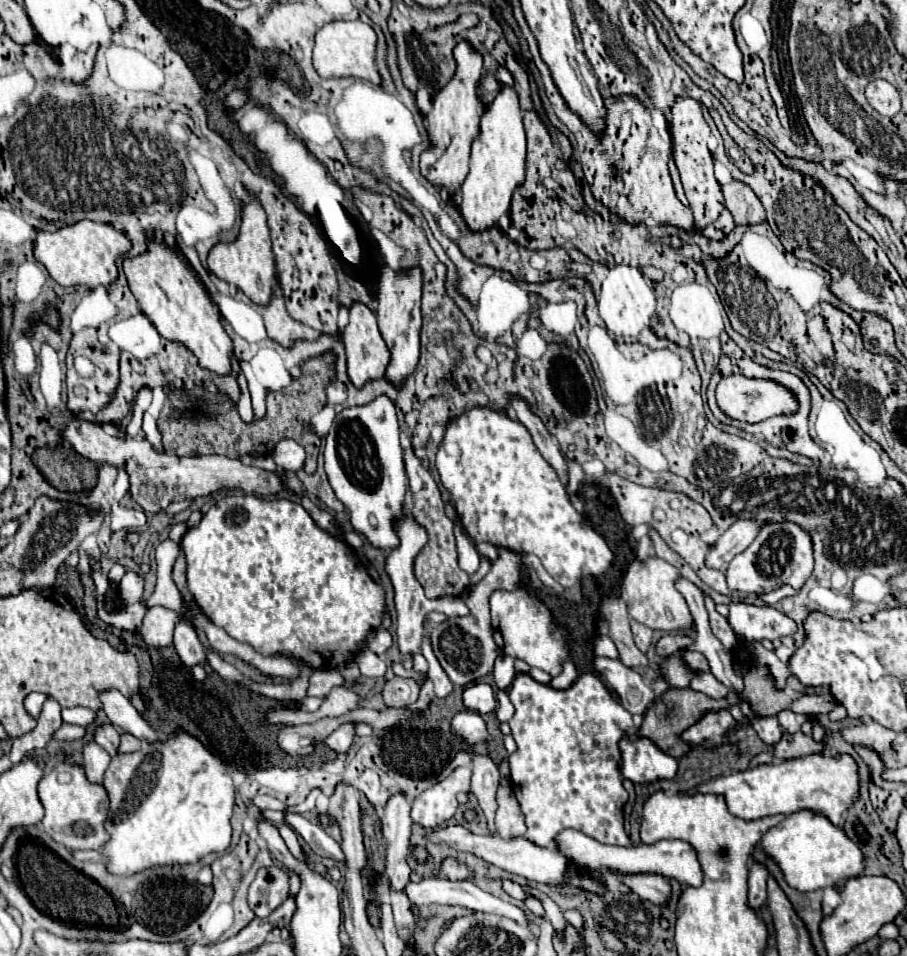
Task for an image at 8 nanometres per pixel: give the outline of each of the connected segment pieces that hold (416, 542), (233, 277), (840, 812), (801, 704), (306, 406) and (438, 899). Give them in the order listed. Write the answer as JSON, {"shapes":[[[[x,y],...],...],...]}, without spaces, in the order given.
{"shapes":[[[[405,510],[405,516],[401,516],[401,520],[397,520],[397,524],[393,524],[393,528],[397,528],[399,546],[393,548],[393,552],[387,552],[385,570],[387,570],[387,574],[393,582],[393,588],[395,588],[397,640],[399,640],[399,650],[403,654],[415,654],[421,648],[423,618],[429,612],[441,612],[441,614],[447,614],[447,616],[467,616],[469,608],[461,602],[459,596],[441,596],[441,598],[433,598],[433,600],[425,596],[421,584],[413,576],[413,560],[417,558],[417,552],[425,546],[425,540],[429,540],[429,536],[425,536],[425,528],[417,528],[417,524],[413,524],[413,516],[409,516],[407,510]]],[[[249,192],[249,202],[243,204],[241,208],[241,226],[239,226],[239,236],[237,240],[225,244],[217,242],[209,256],[207,256],[209,270],[215,272],[221,280],[227,280],[235,284],[239,290],[243,290],[255,304],[267,304],[271,298],[271,290],[277,282],[277,268],[271,252],[271,238],[269,238],[269,228],[267,228],[267,218],[265,210],[261,204],[257,204],[257,196]]],[[[819,752],[789,758],[779,764],[747,768],[745,772],[735,772],[731,776],[721,776],[697,786],[697,792],[723,794],[731,814],[743,820],[757,820],[763,816],[791,814],[801,808],[811,808],[829,816],[833,824],[841,826],[845,824],[847,810],[859,800],[859,766],[851,754],[825,756]]],[[[805,694],[801,700],[795,700],[791,704],[793,712],[803,712],[803,714],[827,714],[835,706],[833,694]]],[[[333,352],[305,360],[301,364],[301,376],[293,378],[285,390],[267,392],[267,412],[263,418],[255,418],[251,424],[241,420],[235,402],[219,390],[215,390],[215,394],[203,390],[193,396],[195,400],[191,400],[189,390],[167,386],[167,398],[157,420],[157,428],[163,438],[163,450],[177,456],[201,456],[215,452],[227,458],[239,458],[245,454],[271,454],[279,440],[291,438],[305,448],[305,472],[313,474],[321,440],[307,424],[325,406],[325,390],[331,386],[335,376],[335,360],[337,356]]],[[[421,880],[421,882],[409,882],[403,892],[409,896],[411,902],[415,902],[417,906],[425,906],[425,904],[449,904],[449,906],[465,906],[469,910],[475,910],[475,912],[487,912],[487,914],[497,914],[497,916],[505,916],[505,918],[511,918],[513,922],[517,924],[525,924],[529,926],[529,916],[525,914],[523,908],[515,906],[515,904],[509,904],[509,902],[503,902],[501,898],[493,896],[493,894],[487,894],[483,892],[481,888],[477,888],[473,882],[469,880],[463,880],[463,882],[451,882],[451,880]]]]}

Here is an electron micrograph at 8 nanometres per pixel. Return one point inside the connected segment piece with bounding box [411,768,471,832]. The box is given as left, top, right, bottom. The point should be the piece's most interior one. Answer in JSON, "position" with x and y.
{"position":[433,807]}

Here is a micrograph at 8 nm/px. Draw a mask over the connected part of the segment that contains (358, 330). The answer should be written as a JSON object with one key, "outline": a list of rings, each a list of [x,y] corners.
{"outline":[[[353,302],[349,312],[351,312],[349,324],[343,332],[343,342],[347,352],[347,374],[351,382],[357,388],[361,388],[367,380],[375,380],[385,374],[385,368],[389,366],[389,348],[385,348],[385,340],[381,340],[381,332],[377,328],[377,316],[369,306],[361,302]]]}

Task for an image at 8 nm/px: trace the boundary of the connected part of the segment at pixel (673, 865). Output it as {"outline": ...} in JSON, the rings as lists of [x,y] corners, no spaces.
{"outline":[[[565,830],[557,836],[557,852],[561,852],[563,856],[571,858],[577,866],[589,868],[589,870],[597,870],[601,874],[607,874],[611,870],[617,872],[655,872],[655,874],[663,874],[667,878],[675,878],[681,884],[689,884],[689,886],[699,886],[703,880],[703,872],[701,866],[697,862],[695,850],[691,848],[691,844],[683,842],[683,840],[661,840],[657,844],[641,844],[641,846],[609,846],[609,844],[601,844],[577,830]]]}

